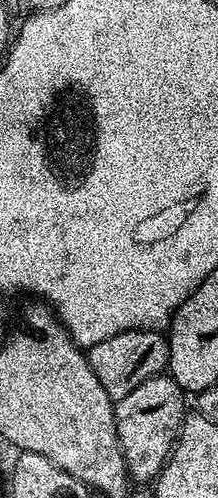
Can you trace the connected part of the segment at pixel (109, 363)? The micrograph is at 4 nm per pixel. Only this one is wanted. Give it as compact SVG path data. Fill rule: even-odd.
M158 329L125 331L116 333L116 337L108 337L108 341L100 341L100 345L89 348L88 358L92 365L92 373L96 373L96 381L104 385L104 393L108 393L110 399L117 401L128 397L128 393L144 385L144 381L167 370L170 344L167 336Z

